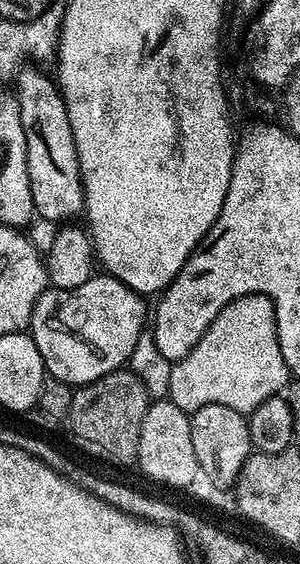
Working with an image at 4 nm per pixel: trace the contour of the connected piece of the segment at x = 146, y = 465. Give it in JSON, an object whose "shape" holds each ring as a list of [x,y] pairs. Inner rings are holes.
{"shape":[[[165,397],[149,402],[146,417],[142,417],[142,429],[138,437],[136,463],[148,479],[165,483],[168,489],[176,484],[188,482],[193,475],[194,441],[190,441],[189,412],[178,409],[171,399]]]}

